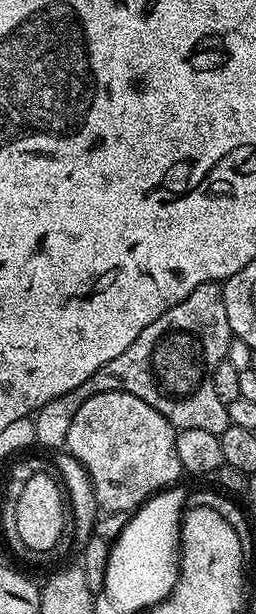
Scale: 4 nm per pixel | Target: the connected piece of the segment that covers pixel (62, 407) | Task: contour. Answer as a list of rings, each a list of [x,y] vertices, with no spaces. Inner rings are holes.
[[[218,283],[199,284],[197,290],[193,290],[193,294],[177,302],[177,306],[167,308],[165,314],[157,318],[157,322],[145,326],[145,330],[137,334],[137,342],[133,342],[129,350],[117,354],[113,362],[105,362],[105,366],[101,366],[97,374],[93,374],[93,378],[85,378],[81,386],[61,394],[61,398],[53,398],[53,402],[45,402],[45,406],[37,409],[33,416],[35,444],[43,448],[62,449],[67,442],[69,426],[73,423],[73,414],[77,414],[77,410],[81,410],[81,405],[89,402],[93,394],[106,392],[128,392],[141,398],[141,402],[149,402],[149,406],[153,406],[153,410],[162,414],[176,430],[188,428],[221,435],[232,422],[227,413],[227,405],[221,402],[221,398],[217,398],[217,386],[212,373],[222,360],[228,359],[227,351],[230,350],[231,344],[233,345],[233,337],[229,326],[229,314],[225,310],[222,287]]]

